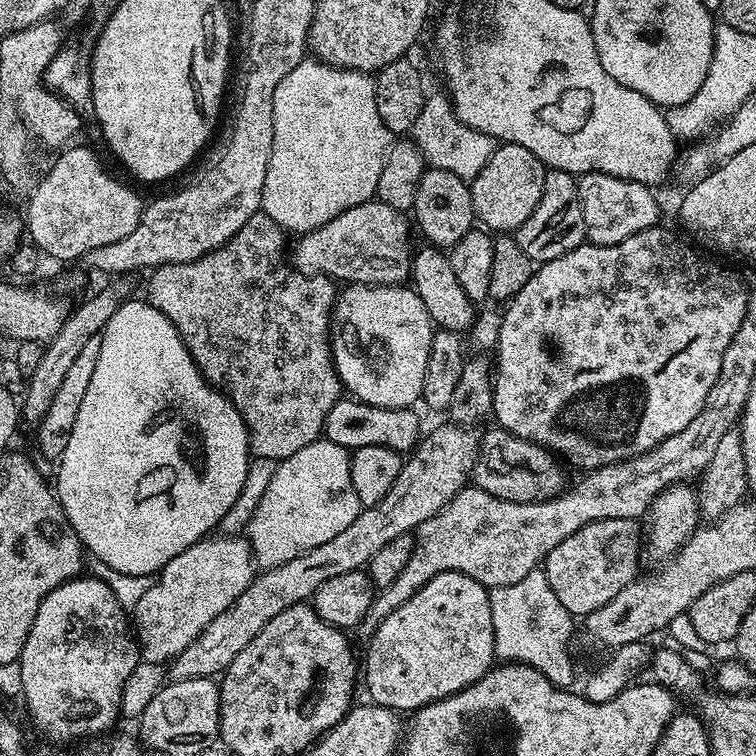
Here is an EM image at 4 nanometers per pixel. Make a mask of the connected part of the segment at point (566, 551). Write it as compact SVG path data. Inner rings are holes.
M606 518L582 526L570 538L558 542L554 550L544 557L542 570L558 594L558 602L566 606L573 618L589 616L594 610L606 606L618 590L637 579L642 552L642 528L635 520Z

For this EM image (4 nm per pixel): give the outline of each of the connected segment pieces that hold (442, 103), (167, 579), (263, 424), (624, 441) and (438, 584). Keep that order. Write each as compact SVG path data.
M444 94L429 95L425 99L422 114L418 114L418 122L414 122L410 136L419 144L425 161L431 167L450 170L450 174L458 174L458 178L469 182L476 177L478 170L482 170L482 166L486 166L486 162L490 162L490 154L494 154L498 146L492 137L463 124L456 116L451 100Z
M212 534L199 540L194 546L182 550L178 558L160 569L151 581L149 590L142 595L134 609L134 635L141 657L155 664L171 662L182 650L186 650L186 646L190 646L190 642L198 638L198 634L202 634L202 630L206 630L206 626L210 626L210 622L214 622L218 614L226 611L252 585L257 572L254 557L240 536Z
M262 210L255 212L250 222L246 222L246 226L242 226L242 230L234 234L234 238L227 240L222 247L207 252L202 259L181 264L161 264L149 275L152 277L148 280L148 293L146 293L148 303L153 304L162 314L166 314L166 318L170 318L174 330L178 330L182 342L190 350L204 379L213 388L219 388L242 414L243 422L248 428L251 455L257 459L277 462L296 454L298 450L302 450L302 447L308 446L310 442L321 437L328 412L342 398L344 392L340 375L336 373L331 346L331 316L338 295L337 283L328 276L304 275L296 270L286 252L284 256L284 236L286 237L285 229L276 224L274 218L270 218Z
M657 226L650 230L642 230L614 246L602 246L585 242L574 250L562 254L562 258L548 260L533 271L530 282L518 290L513 300L507 301L500 317L500 336L494 347L494 382L493 406L491 415L499 427L509 431L518 438L532 440L548 449L557 457L569 460L580 470L595 470L601 467L602 461L616 462L631 460L633 456L641 456L651 448L657 448L670 434L678 434L678 430L690 426L691 420L698 415L698 410L706 402L706 394L710 394L710 386L718 378L722 370L722 354L726 354L726 346L730 346L730 338L734 338L738 326L742 326L742 318L746 314L749 285L740 281L736 272L707 260L699 247L691 248L683 244L670 229Z
M439 572L414 598L402 602L402 606L378 626L372 639L367 641L368 653L362 656L362 684L372 695L369 696L371 703L381 704L397 714L411 714L426 704L458 694L486 675L497 659L488 594L489 589L466 574Z

